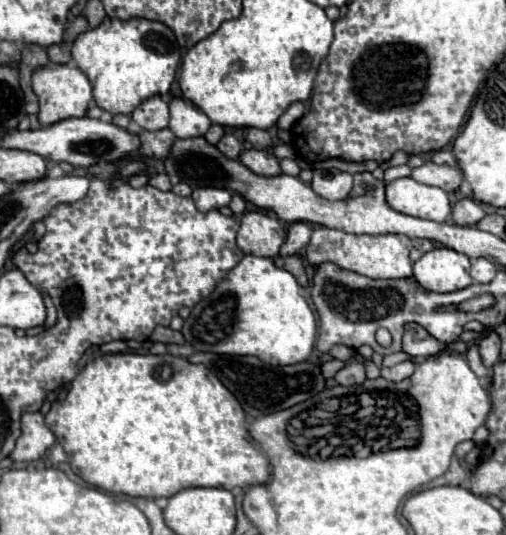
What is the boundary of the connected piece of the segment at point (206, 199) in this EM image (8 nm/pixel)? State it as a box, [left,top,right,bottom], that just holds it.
[192,187,232,211]

